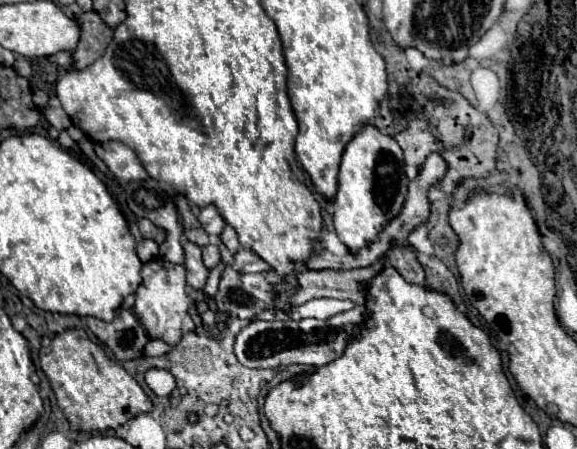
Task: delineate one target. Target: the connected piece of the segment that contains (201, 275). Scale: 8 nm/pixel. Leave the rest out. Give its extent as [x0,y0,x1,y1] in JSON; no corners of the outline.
[184,240,208,290]

